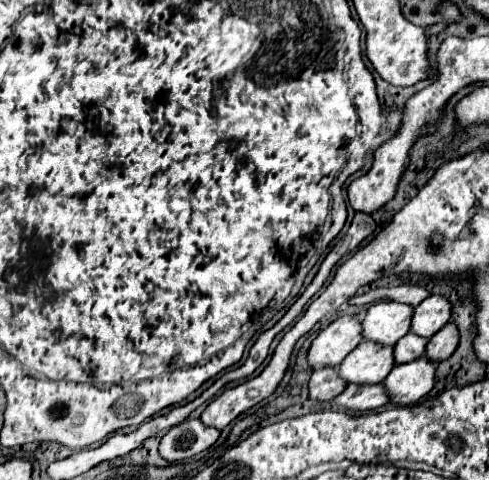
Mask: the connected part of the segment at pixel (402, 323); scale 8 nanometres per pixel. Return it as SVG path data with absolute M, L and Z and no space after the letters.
M381 301L369 307L363 319L363 337L381 345L395 345L409 333L413 307L397 301Z

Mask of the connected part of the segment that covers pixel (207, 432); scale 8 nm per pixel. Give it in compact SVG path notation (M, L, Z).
M187 419L165 433L159 445L159 455L171 463L183 461L209 449L219 435L219 429L207 427L199 419Z

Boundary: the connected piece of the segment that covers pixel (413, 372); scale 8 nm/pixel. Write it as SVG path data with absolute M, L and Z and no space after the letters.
M427 357L395 365L383 381L391 395L391 405L413 405L427 395L435 383L435 369L437 363Z

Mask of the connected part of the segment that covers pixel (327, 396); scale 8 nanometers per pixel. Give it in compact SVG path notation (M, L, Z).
M321 367L315 369L309 381L309 399L313 401L331 401L341 391L345 391L347 383L337 377L337 367Z

